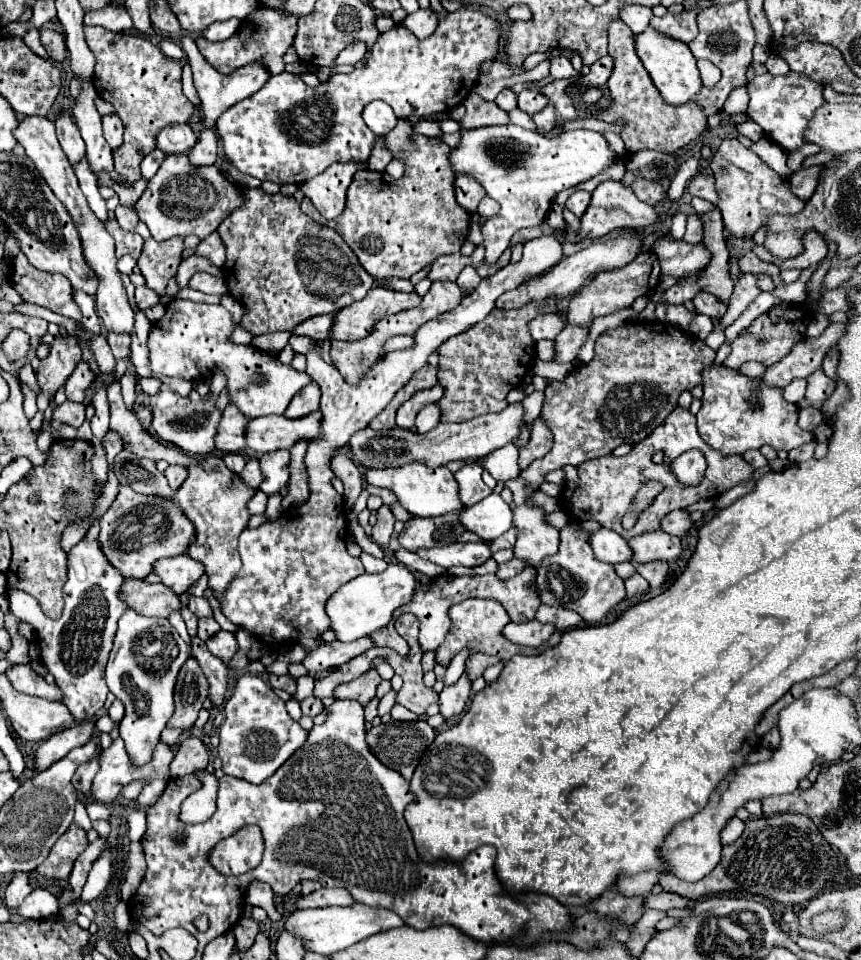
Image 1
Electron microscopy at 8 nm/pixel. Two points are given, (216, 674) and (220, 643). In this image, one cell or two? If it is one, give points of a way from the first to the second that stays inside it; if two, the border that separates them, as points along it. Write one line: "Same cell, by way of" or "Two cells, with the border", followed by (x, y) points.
Two cells, with the border (206, 641), (206, 645), (209, 649), (209, 652), (213, 656), (219, 658), (219, 660), (221, 660), (221, 662), (225, 664), (226, 669), (229, 669)

